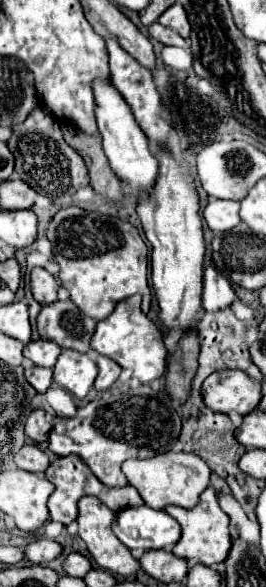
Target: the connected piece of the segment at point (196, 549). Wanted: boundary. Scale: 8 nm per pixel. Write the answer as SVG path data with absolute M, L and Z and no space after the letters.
M207 487L201 497L199 497L199 503L193 507L193 509L183 509L183 507L175 507L175 505L169 505L165 509L171 517L175 517L181 525L181 539L179 543L173 547L173 553L177 557L183 557L183 559L197 559L201 561L203 565L215 565L215 563L221 563L225 561L225 557L229 555L229 549L231 549L231 535L229 535L229 517L227 513L219 507L219 499L217 499L217 491L213 487Z

